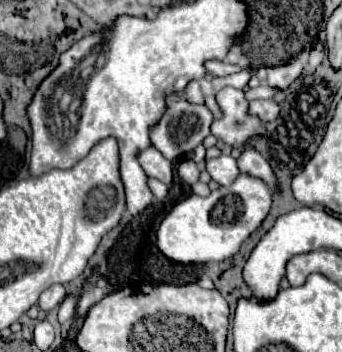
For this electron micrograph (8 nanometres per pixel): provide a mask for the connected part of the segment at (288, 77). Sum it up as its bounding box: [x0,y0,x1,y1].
[266,53,308,91]

